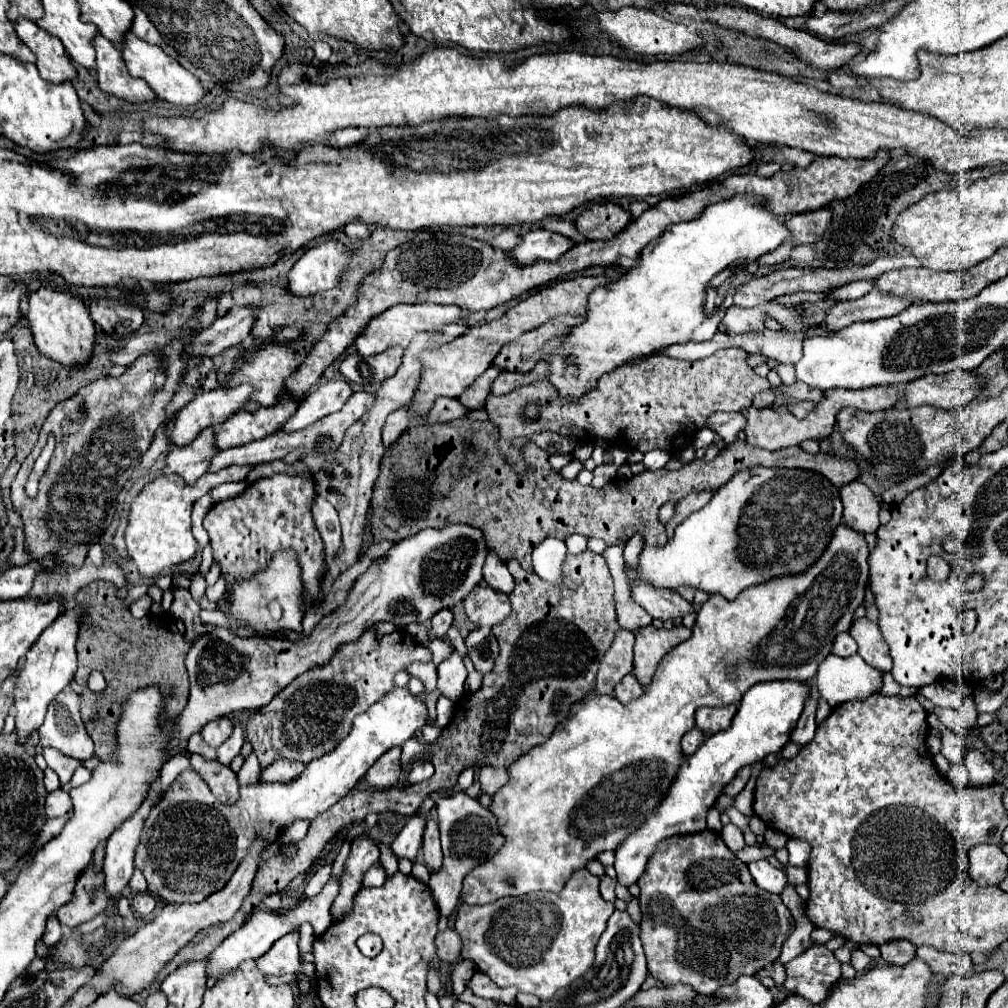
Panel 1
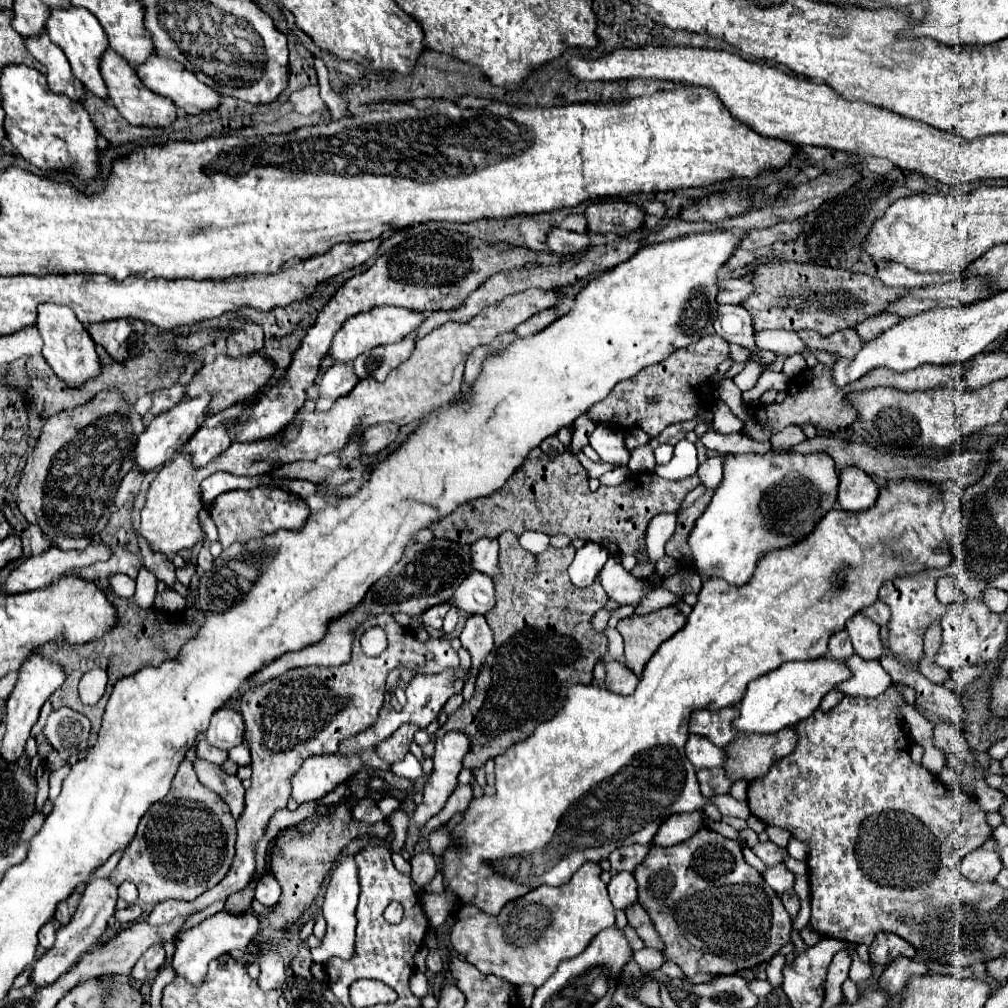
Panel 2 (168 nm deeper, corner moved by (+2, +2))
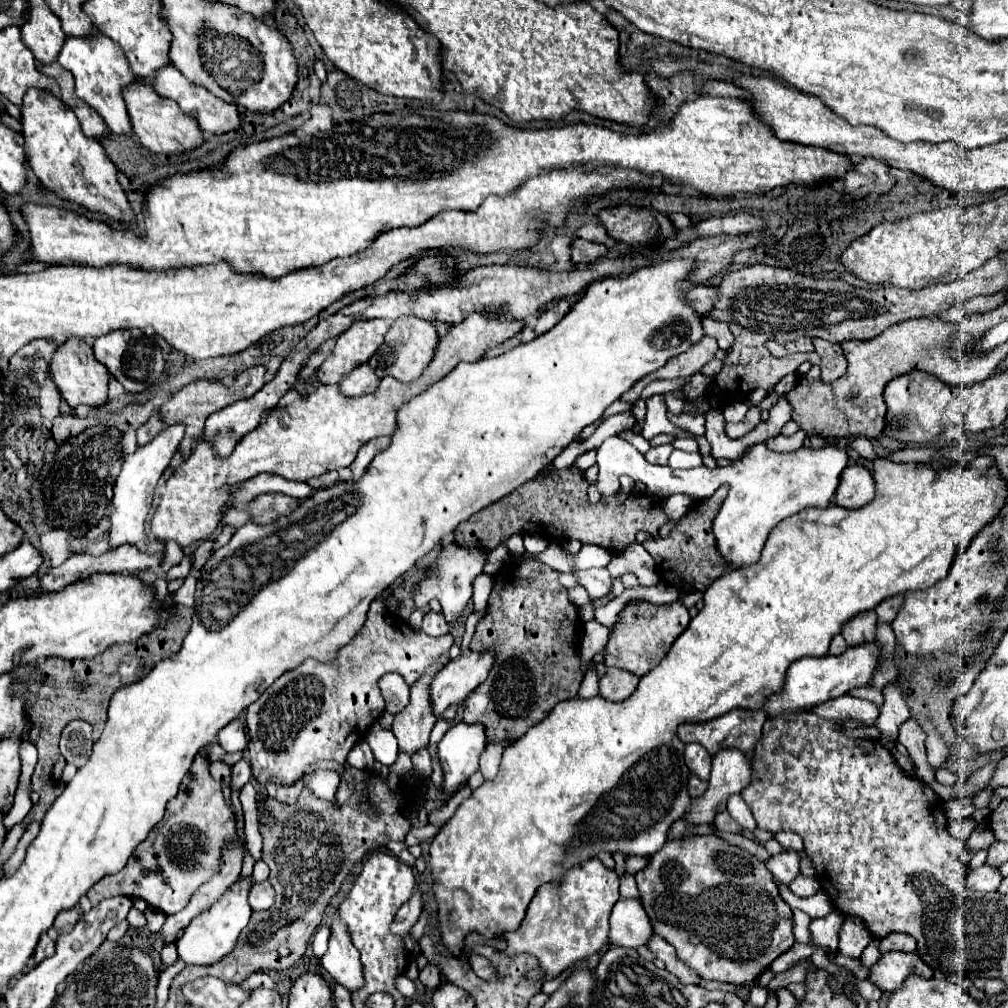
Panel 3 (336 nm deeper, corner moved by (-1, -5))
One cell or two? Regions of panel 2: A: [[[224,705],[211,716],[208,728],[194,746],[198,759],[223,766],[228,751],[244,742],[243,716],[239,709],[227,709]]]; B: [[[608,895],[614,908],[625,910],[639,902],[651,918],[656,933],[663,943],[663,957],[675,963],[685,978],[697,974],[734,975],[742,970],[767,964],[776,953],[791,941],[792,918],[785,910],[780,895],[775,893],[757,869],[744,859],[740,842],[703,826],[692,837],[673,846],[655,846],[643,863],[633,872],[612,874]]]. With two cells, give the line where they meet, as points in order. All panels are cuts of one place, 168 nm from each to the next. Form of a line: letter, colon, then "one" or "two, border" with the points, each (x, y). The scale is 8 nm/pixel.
A: two, border (203, 735), (210, 744), (227, 752)
B: two, border (633, 872), (632, 875), (637, 886), (638, 901)

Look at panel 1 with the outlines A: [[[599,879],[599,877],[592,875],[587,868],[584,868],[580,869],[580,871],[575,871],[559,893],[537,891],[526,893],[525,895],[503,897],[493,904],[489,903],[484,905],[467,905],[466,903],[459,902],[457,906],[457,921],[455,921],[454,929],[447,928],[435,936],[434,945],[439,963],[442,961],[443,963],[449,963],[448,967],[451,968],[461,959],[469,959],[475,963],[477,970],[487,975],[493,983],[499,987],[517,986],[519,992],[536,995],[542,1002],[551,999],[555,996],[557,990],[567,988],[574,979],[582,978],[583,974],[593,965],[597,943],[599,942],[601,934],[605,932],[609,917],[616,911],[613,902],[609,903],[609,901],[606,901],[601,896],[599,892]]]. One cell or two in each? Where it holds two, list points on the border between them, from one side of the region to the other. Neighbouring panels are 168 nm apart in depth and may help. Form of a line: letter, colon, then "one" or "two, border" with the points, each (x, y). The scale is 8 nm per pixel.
A: two, border (454, 929), (461, 941), (460, 956), (462, 958)

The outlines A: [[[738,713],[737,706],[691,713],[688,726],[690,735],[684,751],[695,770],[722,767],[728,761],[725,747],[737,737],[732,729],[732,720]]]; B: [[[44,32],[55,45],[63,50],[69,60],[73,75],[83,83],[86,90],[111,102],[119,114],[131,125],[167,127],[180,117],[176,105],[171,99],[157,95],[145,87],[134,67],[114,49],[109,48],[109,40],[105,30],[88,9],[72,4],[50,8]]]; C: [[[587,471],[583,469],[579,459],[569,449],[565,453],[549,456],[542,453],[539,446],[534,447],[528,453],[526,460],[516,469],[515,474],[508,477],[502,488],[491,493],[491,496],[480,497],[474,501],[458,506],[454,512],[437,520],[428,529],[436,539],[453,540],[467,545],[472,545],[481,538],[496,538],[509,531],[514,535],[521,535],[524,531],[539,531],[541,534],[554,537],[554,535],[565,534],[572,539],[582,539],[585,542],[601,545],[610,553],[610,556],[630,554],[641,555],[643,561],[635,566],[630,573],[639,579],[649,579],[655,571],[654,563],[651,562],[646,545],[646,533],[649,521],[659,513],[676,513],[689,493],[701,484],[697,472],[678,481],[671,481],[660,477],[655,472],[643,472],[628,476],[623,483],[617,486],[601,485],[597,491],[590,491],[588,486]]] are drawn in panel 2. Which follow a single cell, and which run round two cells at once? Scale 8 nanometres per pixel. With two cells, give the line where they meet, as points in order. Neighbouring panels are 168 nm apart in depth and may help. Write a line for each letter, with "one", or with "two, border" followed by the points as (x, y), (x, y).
A: two, border (690, 734), (701, 734), (714, 744), (724, 748)
B: two, border (108, 48), (99, 58), (99, 72), (106, 86), (108, 99)
C: one

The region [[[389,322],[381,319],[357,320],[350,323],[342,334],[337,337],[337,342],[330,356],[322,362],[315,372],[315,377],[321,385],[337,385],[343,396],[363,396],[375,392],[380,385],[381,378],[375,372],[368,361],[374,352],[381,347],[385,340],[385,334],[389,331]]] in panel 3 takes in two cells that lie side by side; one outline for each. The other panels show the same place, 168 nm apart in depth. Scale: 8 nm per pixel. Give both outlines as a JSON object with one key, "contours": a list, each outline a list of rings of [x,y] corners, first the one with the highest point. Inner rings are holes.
{"contours":[[[[381,319],[357,320],[350,323],[349,328],[337,336],[330,356],[315,372],[317,381],[321,385],[337,385],[343,377],[351,374],[351,370],[367,364],[385,340],[389,325],[389,322]]],[[[362,364],[353,370],[348,377],[343,377],[339,386],[343,396],[363,396],[375,392],[380,385],[381,378],[375,375],[370,365]]]]}

